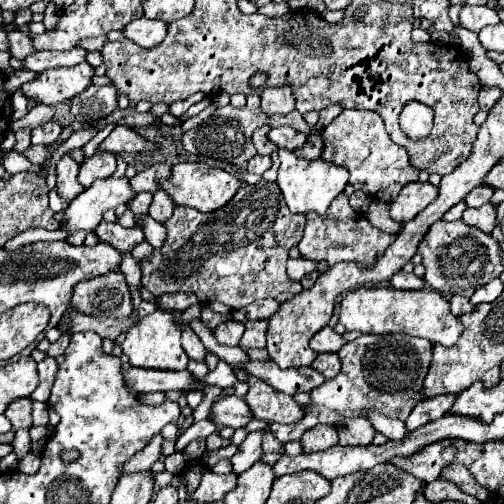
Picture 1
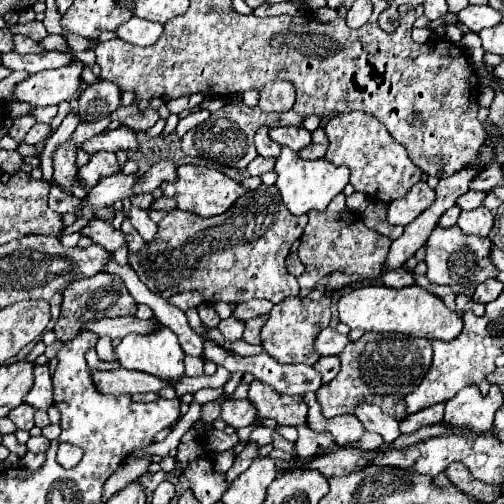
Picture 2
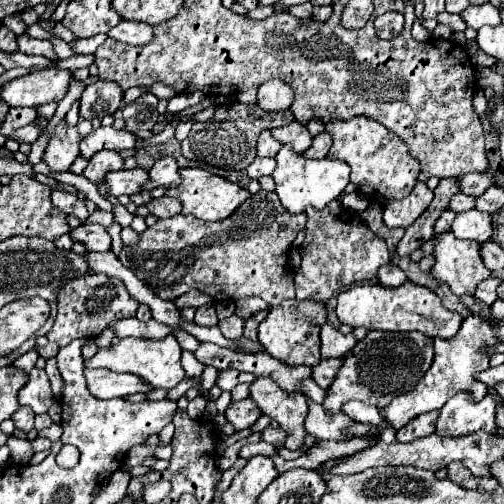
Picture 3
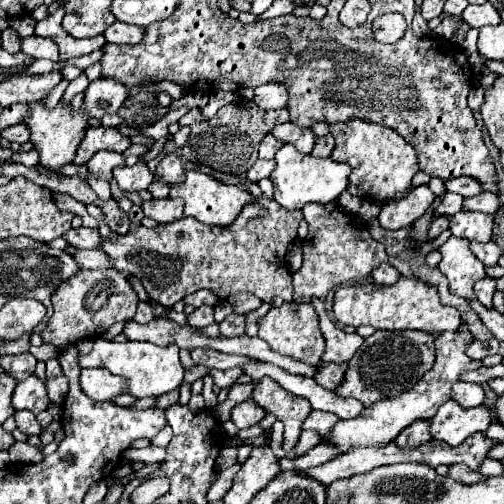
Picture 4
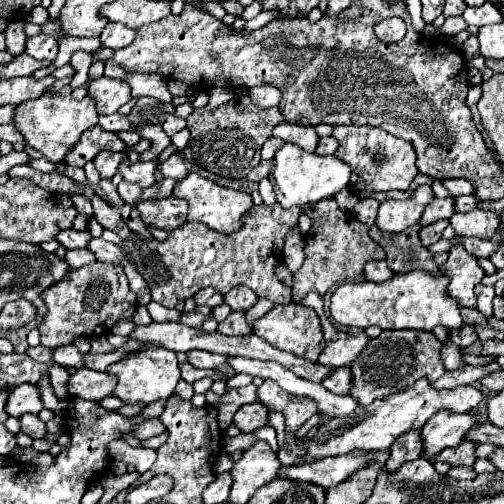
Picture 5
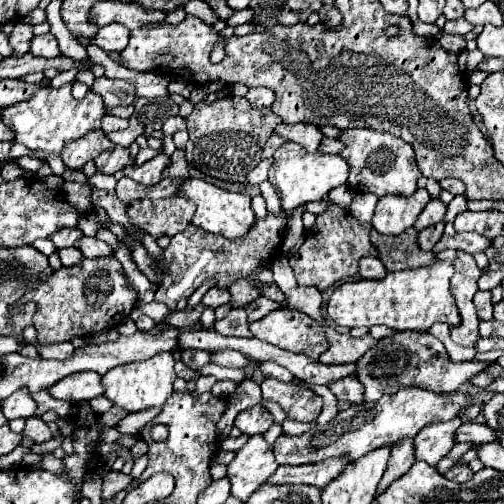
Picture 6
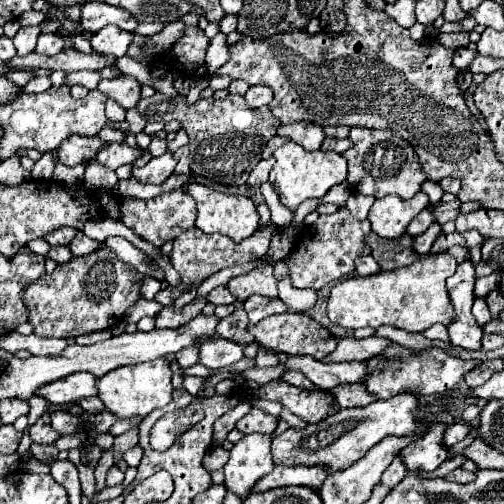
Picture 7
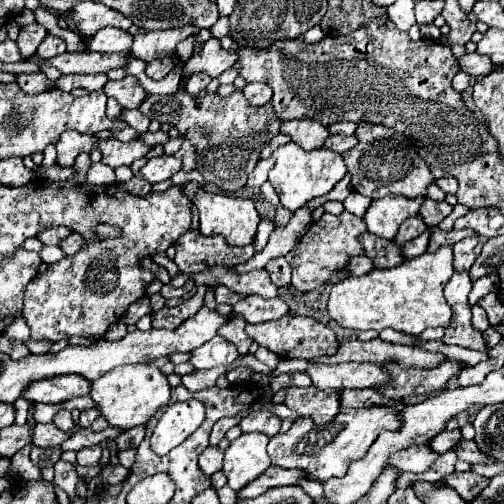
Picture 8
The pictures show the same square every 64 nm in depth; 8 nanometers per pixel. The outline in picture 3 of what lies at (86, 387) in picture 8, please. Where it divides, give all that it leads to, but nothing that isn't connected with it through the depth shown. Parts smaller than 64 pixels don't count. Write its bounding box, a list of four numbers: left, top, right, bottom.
[84,368,152,400]

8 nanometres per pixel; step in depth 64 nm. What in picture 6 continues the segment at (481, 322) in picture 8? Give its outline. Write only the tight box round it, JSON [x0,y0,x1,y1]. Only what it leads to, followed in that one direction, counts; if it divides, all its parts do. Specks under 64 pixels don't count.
[474,290,492,320]

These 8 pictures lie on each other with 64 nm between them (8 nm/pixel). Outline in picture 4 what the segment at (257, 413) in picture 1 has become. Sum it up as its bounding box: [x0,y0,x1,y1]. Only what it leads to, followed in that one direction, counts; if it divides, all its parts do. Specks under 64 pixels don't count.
[252,376,312,450]

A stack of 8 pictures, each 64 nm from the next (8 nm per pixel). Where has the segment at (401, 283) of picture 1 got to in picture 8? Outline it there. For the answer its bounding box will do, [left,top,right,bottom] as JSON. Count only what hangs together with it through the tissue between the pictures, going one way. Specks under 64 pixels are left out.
[348,256,374,276]

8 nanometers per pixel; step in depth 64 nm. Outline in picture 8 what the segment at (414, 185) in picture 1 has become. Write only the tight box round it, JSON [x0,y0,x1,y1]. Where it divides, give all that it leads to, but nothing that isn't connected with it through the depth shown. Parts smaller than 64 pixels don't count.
[364,196,424,240]

